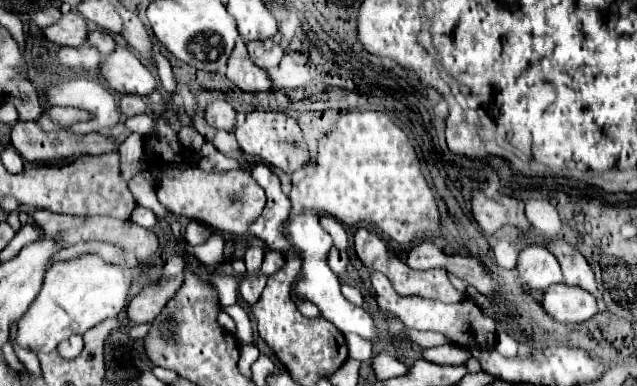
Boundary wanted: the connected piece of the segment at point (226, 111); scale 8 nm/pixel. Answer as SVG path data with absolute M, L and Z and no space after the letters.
M214 100L214 102L208 104L208 108L204 112L204 118L216 130L232 132L234 124L236 124L236 110L226 100Z

